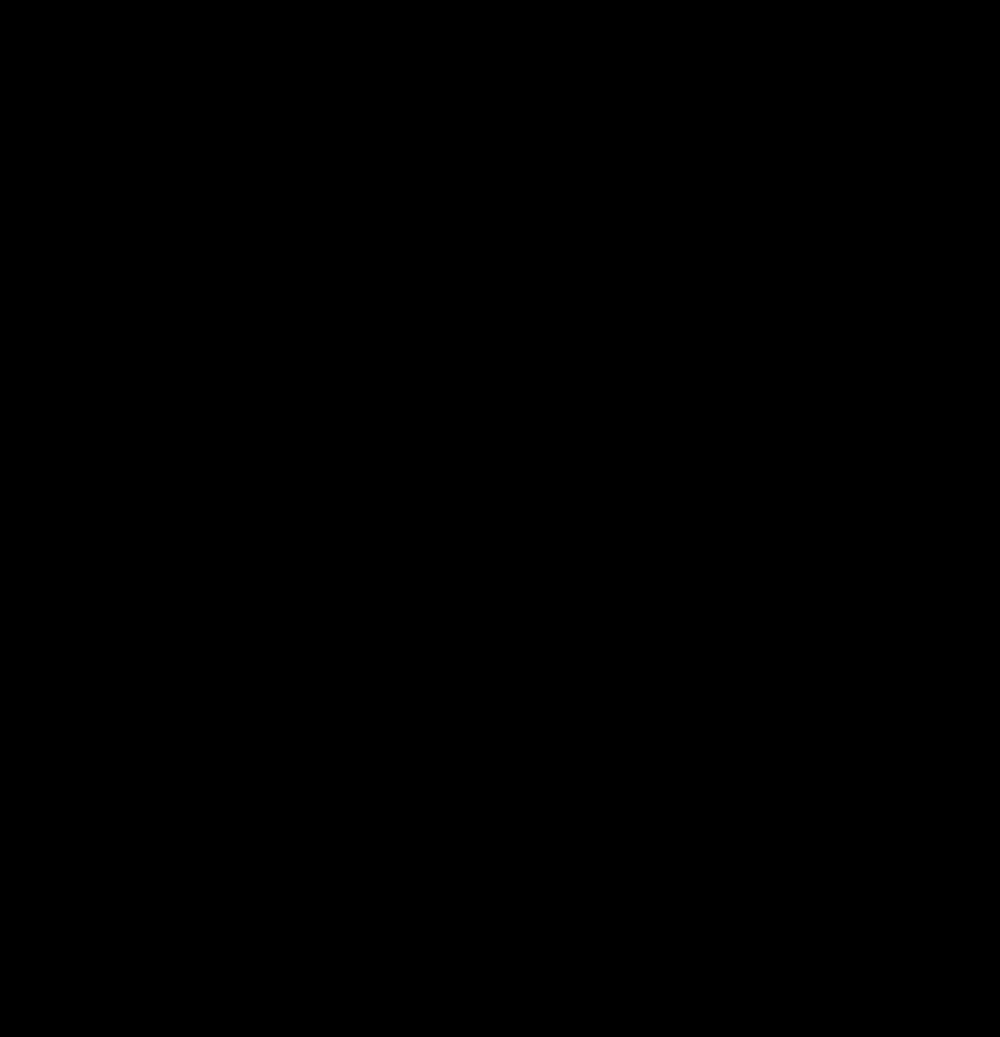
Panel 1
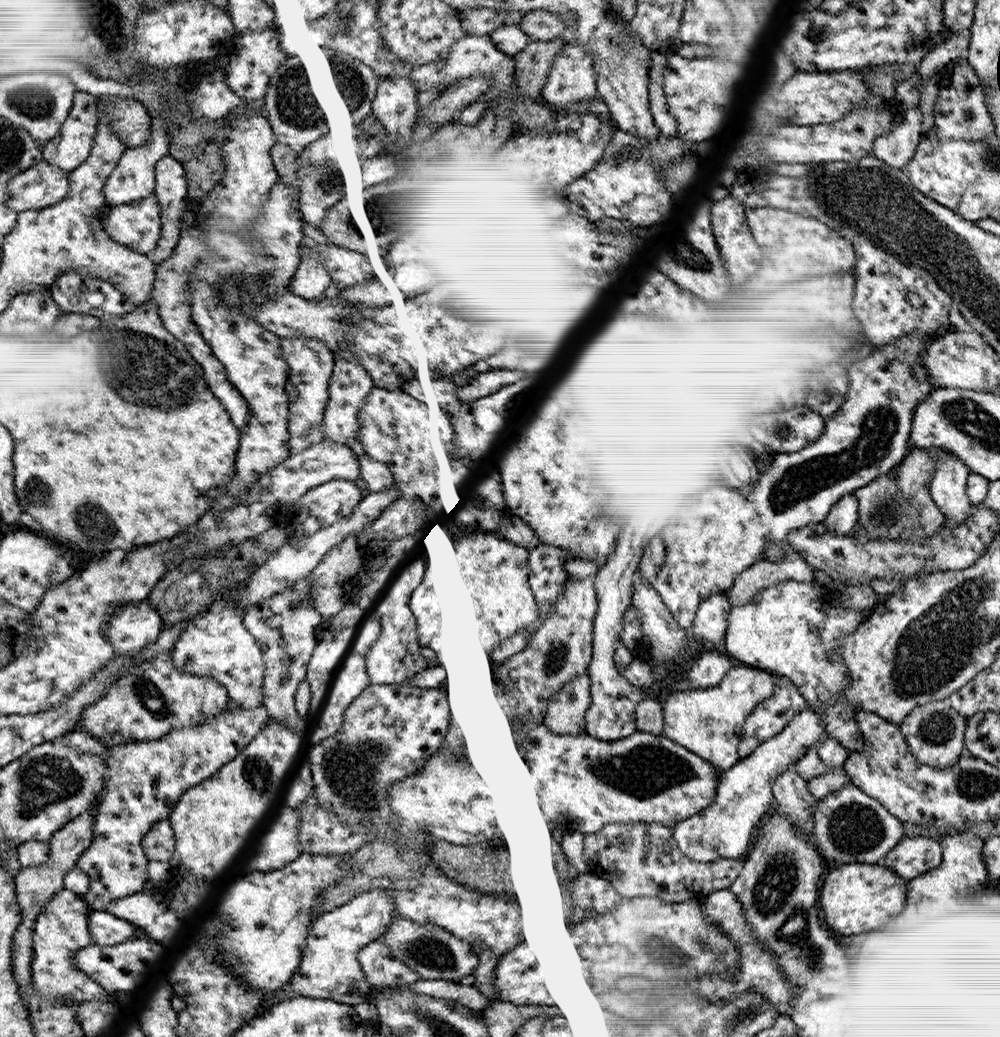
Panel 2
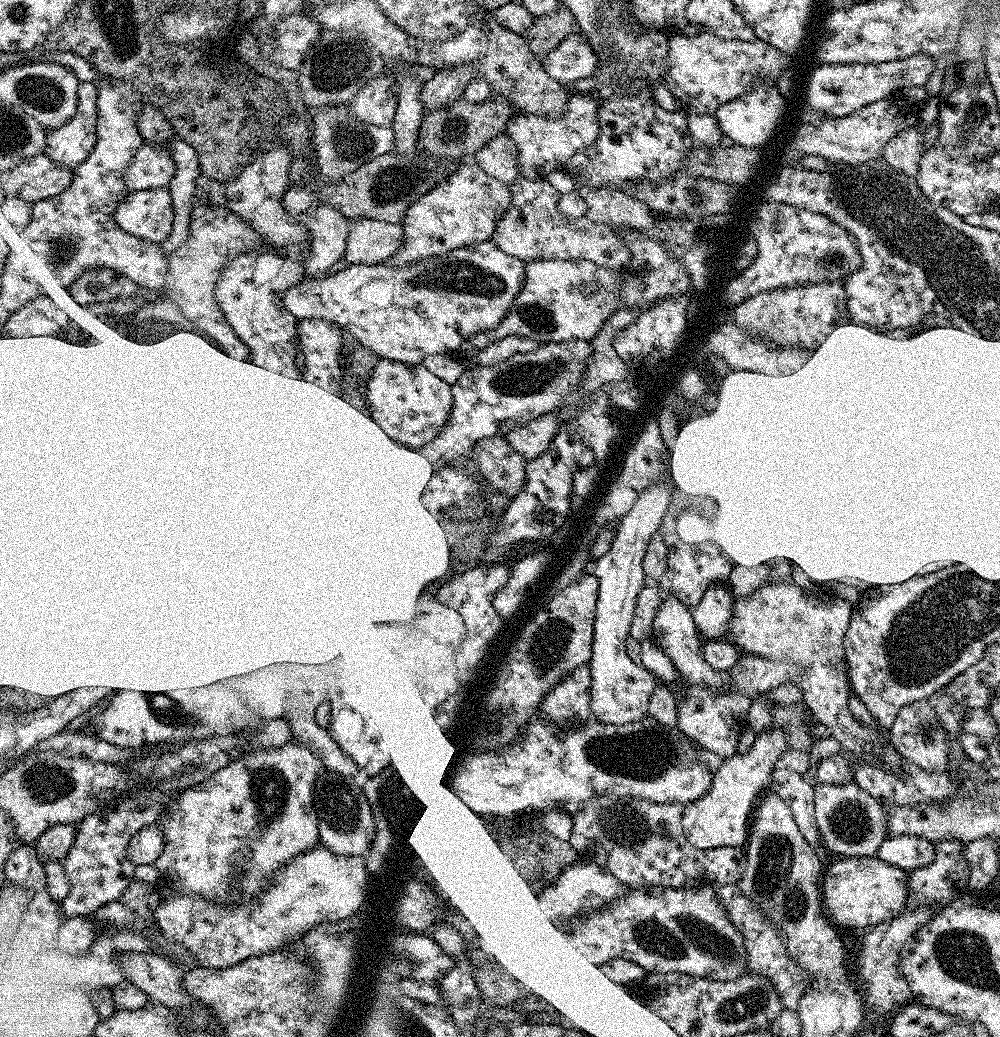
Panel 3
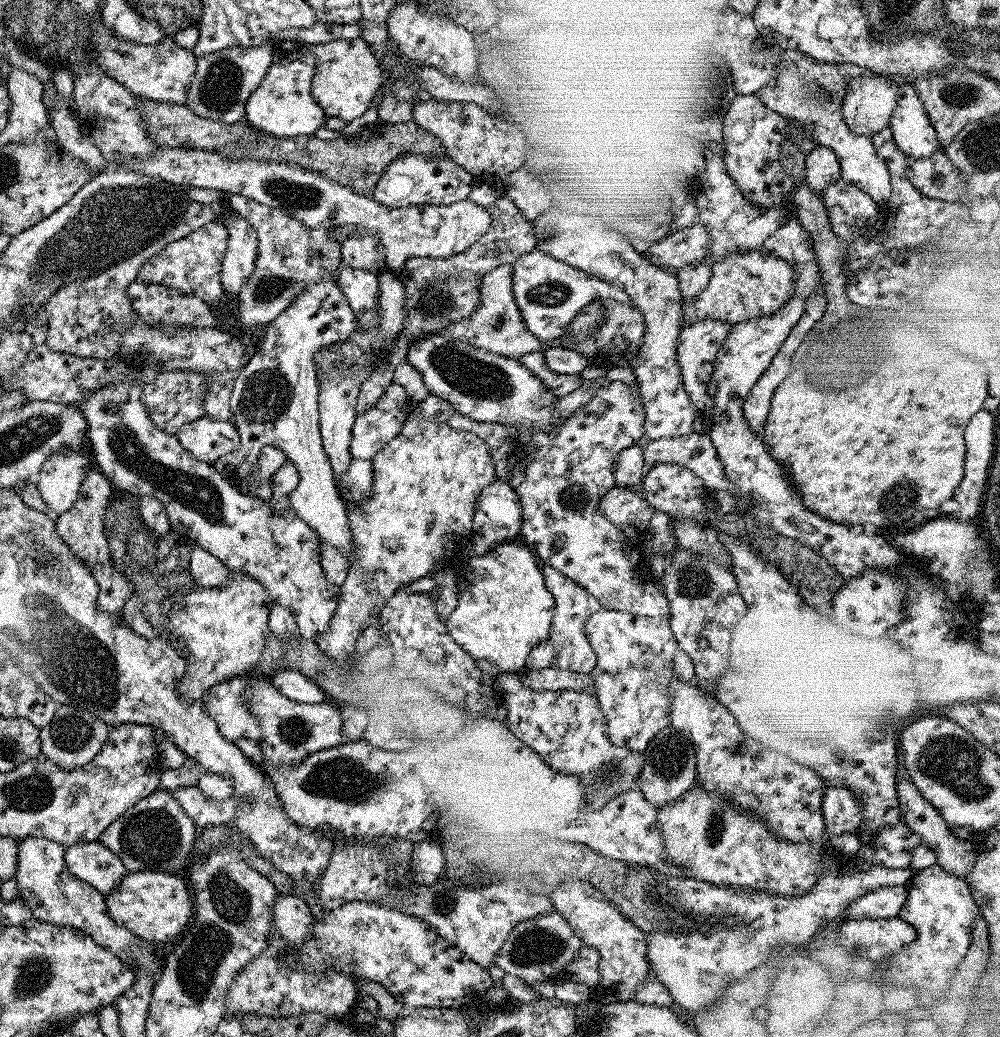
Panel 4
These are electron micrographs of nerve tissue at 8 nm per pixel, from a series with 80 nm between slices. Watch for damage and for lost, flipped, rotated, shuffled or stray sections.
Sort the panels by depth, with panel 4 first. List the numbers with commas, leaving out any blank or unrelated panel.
4, 2, 3

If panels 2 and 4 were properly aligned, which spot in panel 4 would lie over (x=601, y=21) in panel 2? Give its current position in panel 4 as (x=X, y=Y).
(x=432, y=9)

